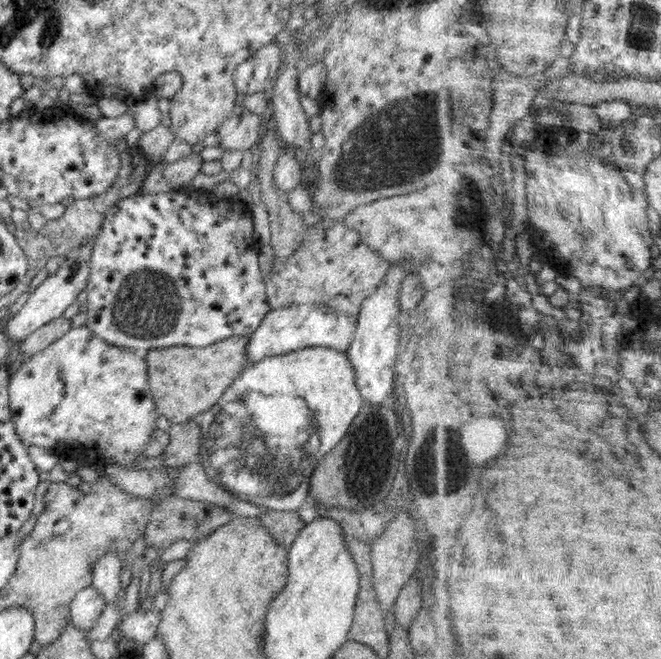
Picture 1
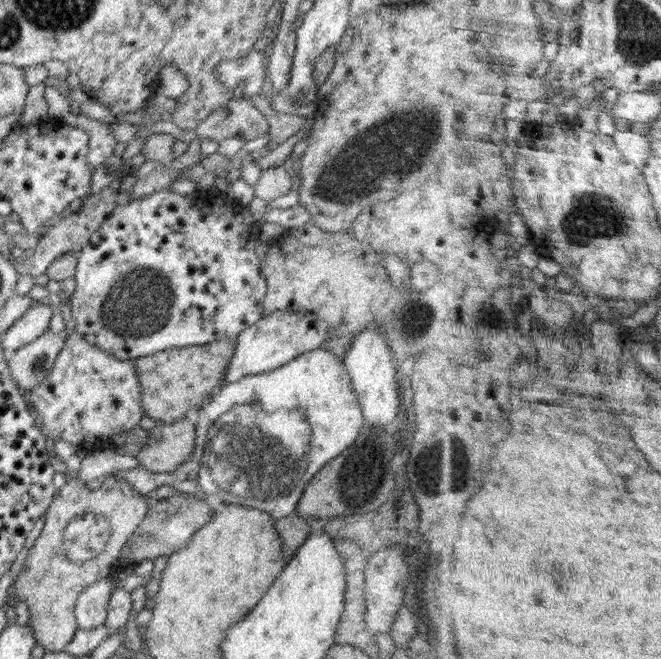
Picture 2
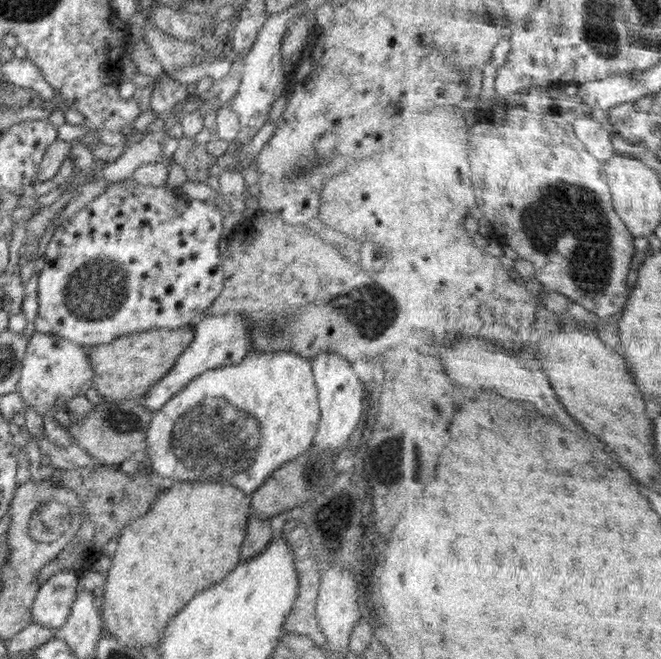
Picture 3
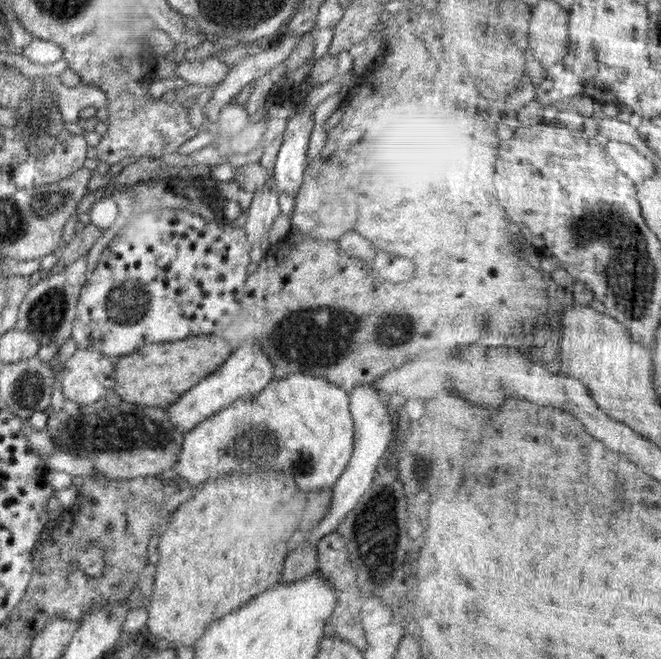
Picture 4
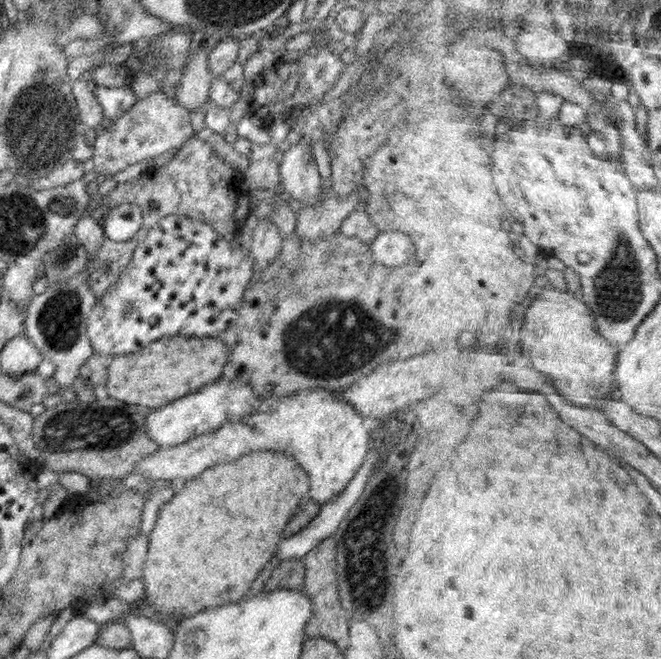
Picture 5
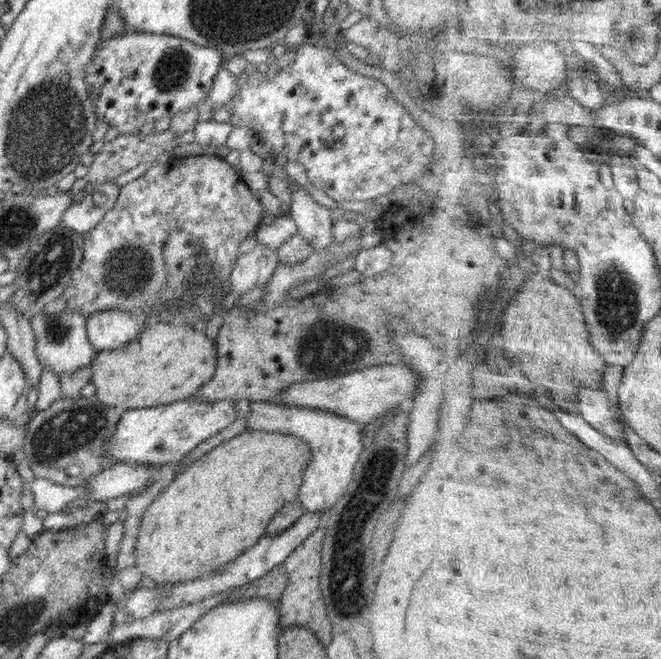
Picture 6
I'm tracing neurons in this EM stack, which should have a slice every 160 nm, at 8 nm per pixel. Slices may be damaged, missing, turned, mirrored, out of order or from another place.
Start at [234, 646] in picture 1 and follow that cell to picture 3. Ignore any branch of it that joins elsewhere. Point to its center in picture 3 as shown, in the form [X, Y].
[193, 534]

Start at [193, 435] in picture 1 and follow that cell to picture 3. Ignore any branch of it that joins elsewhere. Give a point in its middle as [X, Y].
[114, 431]

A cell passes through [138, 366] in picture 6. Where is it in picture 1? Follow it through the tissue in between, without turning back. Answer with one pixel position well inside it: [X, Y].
[186, 380]

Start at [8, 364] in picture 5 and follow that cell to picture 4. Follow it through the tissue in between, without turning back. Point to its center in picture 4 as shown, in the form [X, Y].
[15, 345]

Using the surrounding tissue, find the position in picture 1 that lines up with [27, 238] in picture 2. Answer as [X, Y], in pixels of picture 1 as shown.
[41, 228]

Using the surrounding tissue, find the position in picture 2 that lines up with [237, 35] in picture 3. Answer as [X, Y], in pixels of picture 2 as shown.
[274, 47]

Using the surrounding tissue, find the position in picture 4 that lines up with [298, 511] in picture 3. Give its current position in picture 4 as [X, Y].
[344, 518]

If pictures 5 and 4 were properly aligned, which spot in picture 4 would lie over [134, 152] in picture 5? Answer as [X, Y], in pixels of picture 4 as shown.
[133, 152]

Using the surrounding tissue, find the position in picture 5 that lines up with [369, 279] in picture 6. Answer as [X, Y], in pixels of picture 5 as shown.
[379, 264]

